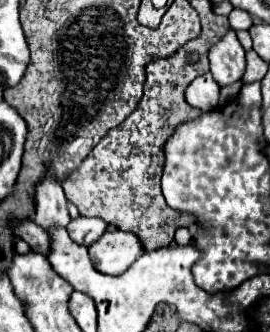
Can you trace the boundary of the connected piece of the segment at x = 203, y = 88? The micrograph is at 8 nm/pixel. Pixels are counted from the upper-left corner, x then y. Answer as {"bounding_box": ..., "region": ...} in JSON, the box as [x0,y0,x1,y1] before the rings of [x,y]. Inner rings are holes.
{"bounding_box":[185,73,219,111],"region":[[[205,73],[189,83],[185,97],[189,105],[201,111],[211,111],[219,99],[219,83],[211,77],[211,73]]]}

